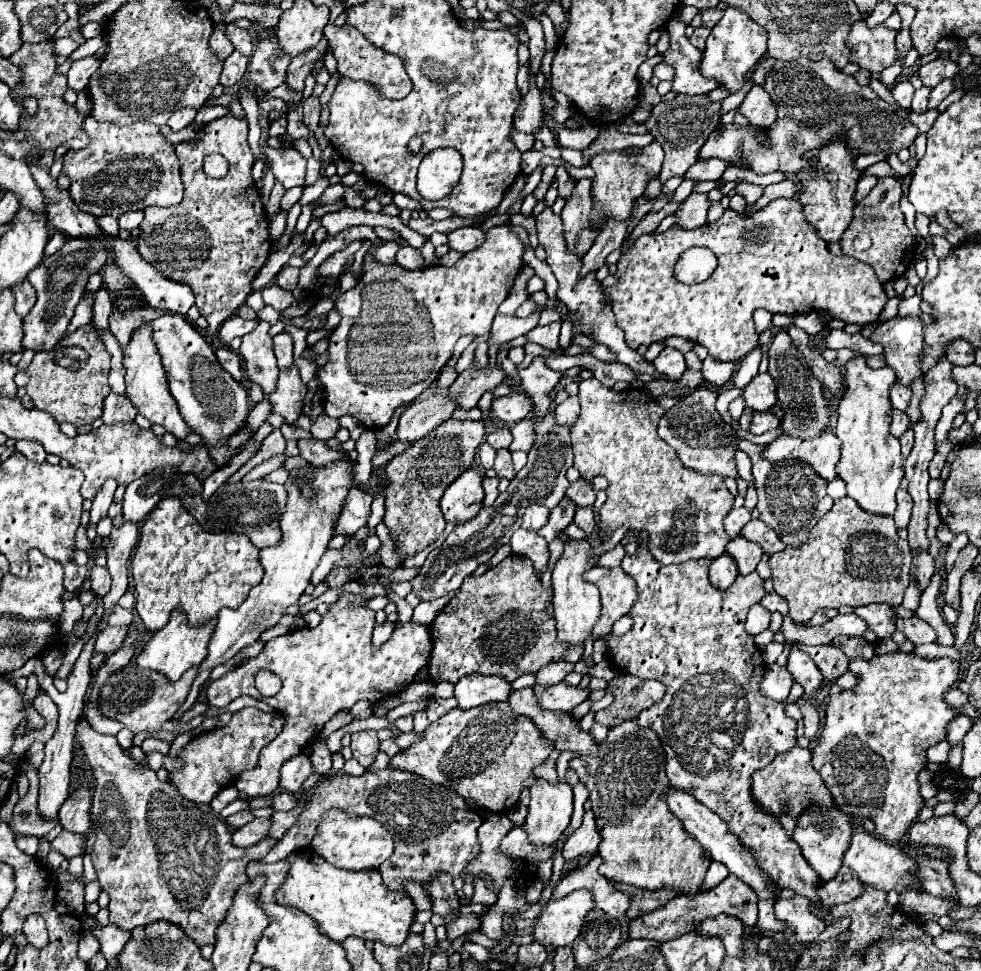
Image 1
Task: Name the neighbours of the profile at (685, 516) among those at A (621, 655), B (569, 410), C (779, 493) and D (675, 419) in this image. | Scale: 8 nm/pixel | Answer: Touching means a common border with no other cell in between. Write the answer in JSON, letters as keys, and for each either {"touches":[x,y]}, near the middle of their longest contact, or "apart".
{"A":{"touches":[671,563]},"B":{"touches":[579,410]},"C":"apart","D":{"touches":[677,454]}}

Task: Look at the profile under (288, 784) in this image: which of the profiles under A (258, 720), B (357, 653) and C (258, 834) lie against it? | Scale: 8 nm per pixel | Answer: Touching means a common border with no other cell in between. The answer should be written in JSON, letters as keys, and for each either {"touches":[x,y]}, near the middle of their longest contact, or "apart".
{"A":"apart","B":{"touches":[281,768]},"C":"apart"}

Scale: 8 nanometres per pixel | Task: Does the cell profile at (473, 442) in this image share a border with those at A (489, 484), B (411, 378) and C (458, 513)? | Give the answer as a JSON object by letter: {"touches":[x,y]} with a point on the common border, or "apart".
{"A":"apart","B":"apart","C":{"touches":[448,487]}}

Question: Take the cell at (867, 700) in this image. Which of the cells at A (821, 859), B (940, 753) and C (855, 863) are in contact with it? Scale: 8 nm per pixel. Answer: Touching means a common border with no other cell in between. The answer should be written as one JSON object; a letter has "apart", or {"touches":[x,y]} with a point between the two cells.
{"A":{"touches":[843,812]},"B":{"touches":[931,746]},"C":{"touches":[886,841]}}

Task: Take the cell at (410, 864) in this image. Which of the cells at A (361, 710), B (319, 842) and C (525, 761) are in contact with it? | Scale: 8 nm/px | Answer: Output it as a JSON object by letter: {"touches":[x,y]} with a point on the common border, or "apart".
{"A":"apart","B":{"touches":[358,816]},"C":{"touches":[431,781]}}

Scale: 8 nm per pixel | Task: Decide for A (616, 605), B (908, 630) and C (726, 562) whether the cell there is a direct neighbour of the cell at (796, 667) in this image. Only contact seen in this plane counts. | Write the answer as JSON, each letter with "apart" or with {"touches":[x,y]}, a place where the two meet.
{"A":"apart","B":"apart","C":"apart"}

